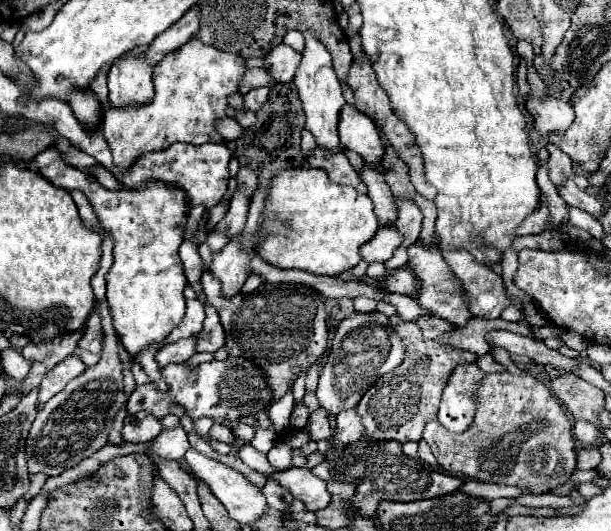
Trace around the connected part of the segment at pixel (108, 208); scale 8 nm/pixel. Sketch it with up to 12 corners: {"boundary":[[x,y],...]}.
{"boundary":[[37,158],[79,188],[113,238],[107,302],[129,354],[161,342],[185,312],[177,248],[185,192],[161,180],[107,190]]}

